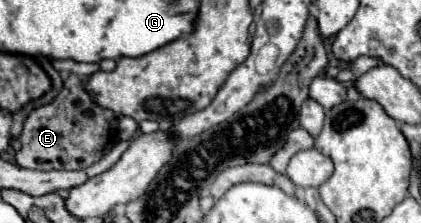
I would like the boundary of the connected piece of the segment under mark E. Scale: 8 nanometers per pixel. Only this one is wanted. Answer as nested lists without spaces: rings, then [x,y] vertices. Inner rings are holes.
[[[70,73],[58,97],[34,109],[26,121],[20,135],[20,151],[16,153],[16,163],[24,169],[38,171],[78,171],[86,169],[98,159],[102,159],[118,141],[118,115],[104,111],[92,103],[90,95],[84,89],[84,83],[78,75]]]

